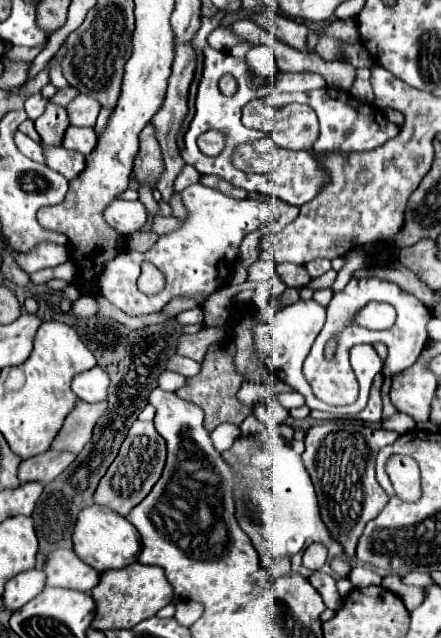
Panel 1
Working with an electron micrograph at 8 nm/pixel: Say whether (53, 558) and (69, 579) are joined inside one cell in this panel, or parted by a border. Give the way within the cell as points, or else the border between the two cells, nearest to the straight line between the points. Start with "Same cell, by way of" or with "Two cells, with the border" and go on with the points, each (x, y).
Same cell, by way of (64, 569)

